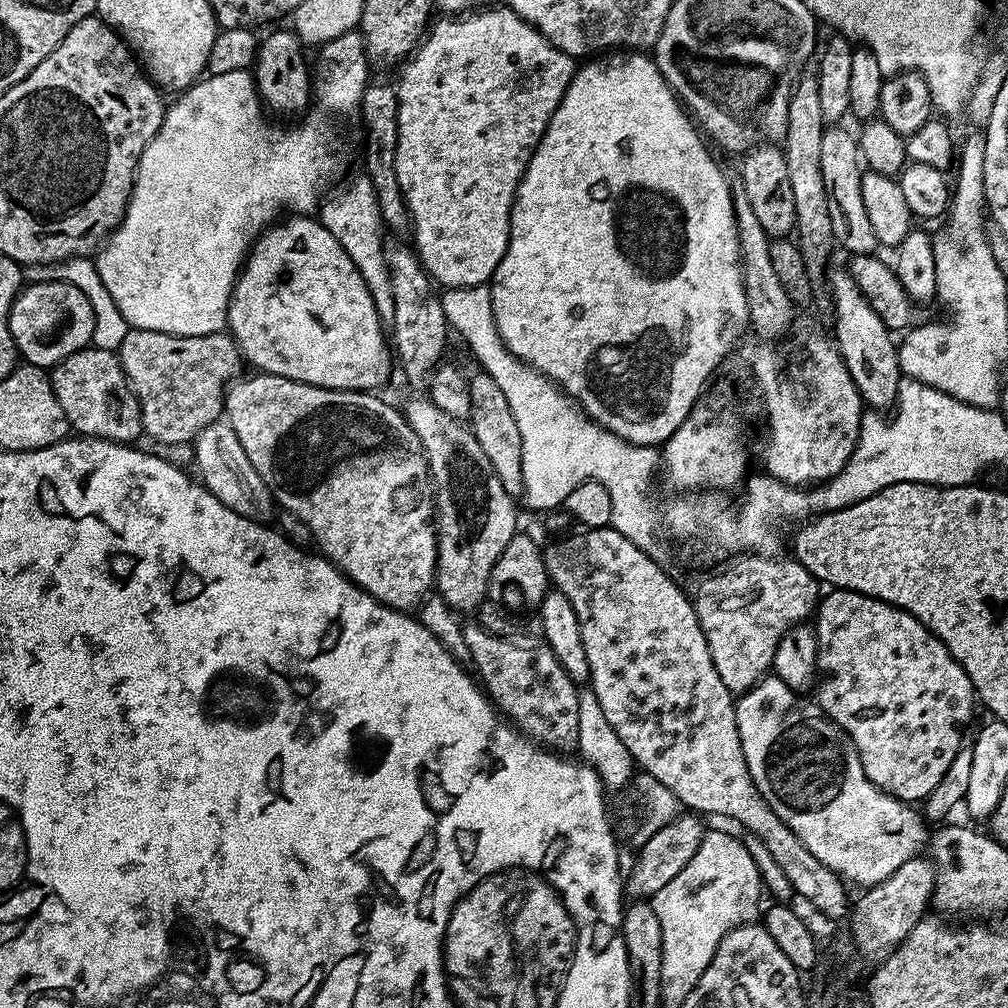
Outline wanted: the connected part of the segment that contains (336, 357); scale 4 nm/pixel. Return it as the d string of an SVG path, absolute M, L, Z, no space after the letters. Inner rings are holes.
M292 214L289 220L281 219L279 222L267 227L261 232L260 237L252 245L240 275L236 278L236 285L232 287L232 294L228 298L228 322L227 331L230 333L245 361L253 364L253 369L269 376L285 376L291 380L297 380L303 384L313 384L319 388L334 388L338 392L350 392L353 390L380 390L388 380L392 368L394 372L394 352L386 339L385 325L380 322L380 315L374 306L374 298L354 262L350 262L350 254L342 250L338 238L326 230L319 219L308 214Z

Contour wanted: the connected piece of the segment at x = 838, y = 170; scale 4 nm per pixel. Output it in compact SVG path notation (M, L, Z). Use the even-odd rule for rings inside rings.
M841 125L827 127L821 143L822 182L827 192L827 205L830 209L830 220L833 239L853 255L867 255L877 251L878 245L871 229L870 218L862 201L861 178L863 176L862 160L859 155L857 137Z

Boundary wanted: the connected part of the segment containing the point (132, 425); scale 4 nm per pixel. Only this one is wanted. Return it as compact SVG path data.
M93 346L83 348L70 354L70 358L58 362L51 369L50 375L52 389L62 410L66 410L66 418L73 433L97 436L103 440L117 440L119 444L141 439L144 427L140 403L116 352Z

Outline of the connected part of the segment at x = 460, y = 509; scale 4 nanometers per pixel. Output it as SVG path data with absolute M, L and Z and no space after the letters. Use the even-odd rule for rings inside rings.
M429 398L410 401L408 408L406 407L406 419L414 434L421 439L435 488L437 564L434 588L449 607L463 614L478 607L483 602L484 595L489 595L494 566L502 550L506 550L506 546L518 532L517 501L502 486L502 482L498 482L498 474L490 458L486 458L482 446L478 446L478 438L465 421L446 414L446 410L442 410Z

